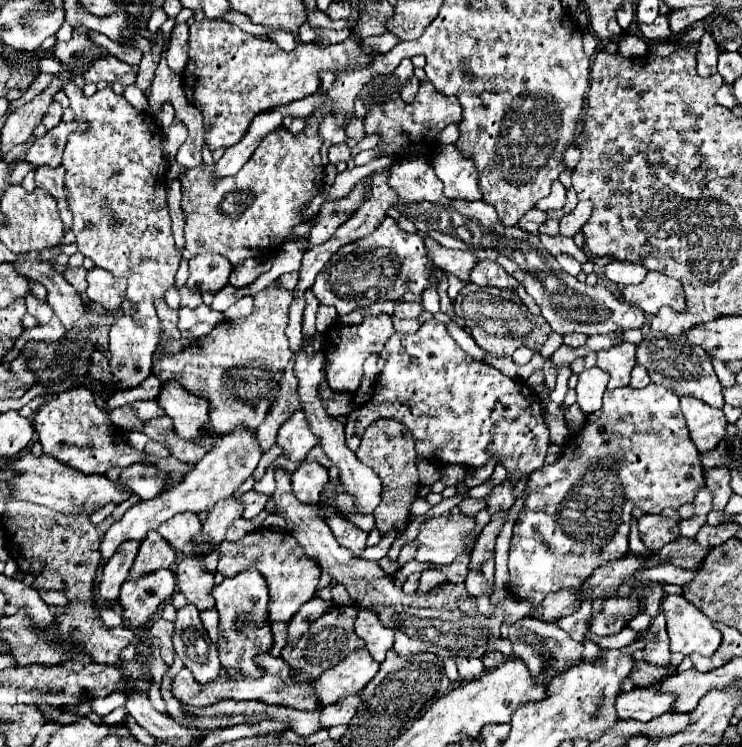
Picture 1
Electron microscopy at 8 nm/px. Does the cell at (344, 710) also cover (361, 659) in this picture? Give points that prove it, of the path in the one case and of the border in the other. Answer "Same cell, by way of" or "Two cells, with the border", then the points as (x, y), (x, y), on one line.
Two cells, with the border (322, 706), (338, 703), (340, 700), (342, 700), (342, 698), (345, 698), (350, 694), (360, 694)

